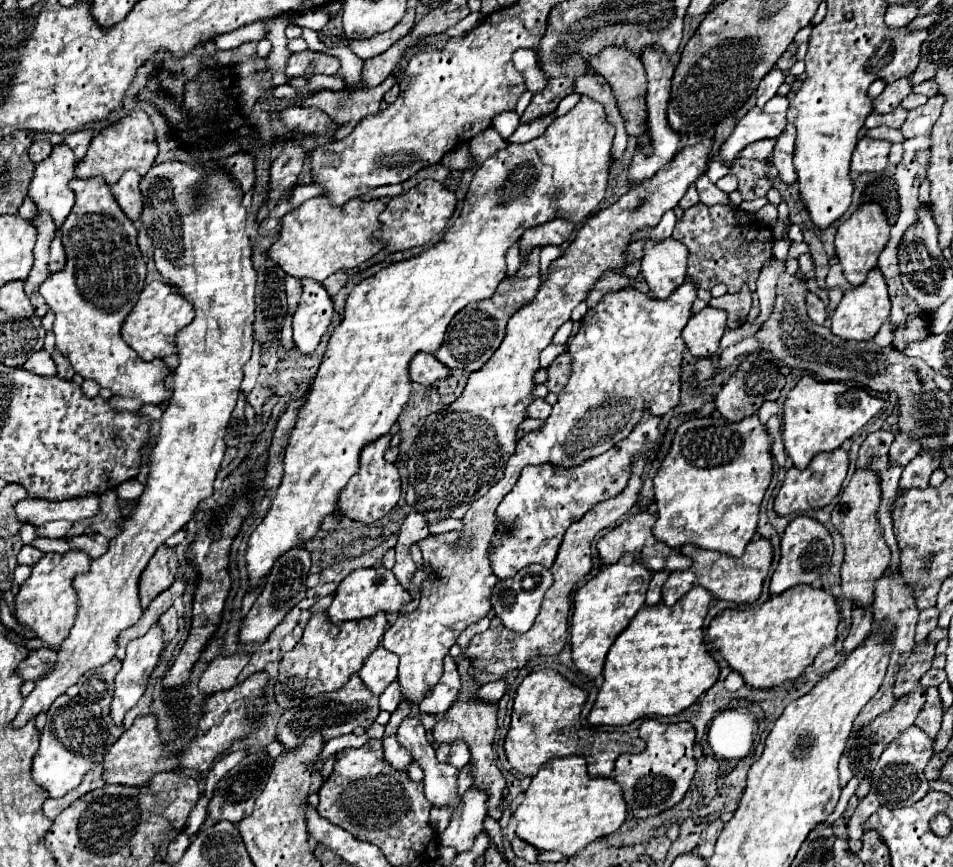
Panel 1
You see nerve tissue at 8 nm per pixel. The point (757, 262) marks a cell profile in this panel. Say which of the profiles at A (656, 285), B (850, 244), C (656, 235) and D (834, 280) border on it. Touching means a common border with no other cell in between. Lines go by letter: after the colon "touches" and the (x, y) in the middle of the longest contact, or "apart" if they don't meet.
A: touches (688, 253)
B: apart
C: touches (673, 228)
D: apart

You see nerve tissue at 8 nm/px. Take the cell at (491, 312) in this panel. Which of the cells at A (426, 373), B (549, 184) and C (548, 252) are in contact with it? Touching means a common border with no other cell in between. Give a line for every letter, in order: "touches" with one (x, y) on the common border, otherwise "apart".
A: touches (443, 363)
B: touches (464, 307)
C: touches (538, 266)

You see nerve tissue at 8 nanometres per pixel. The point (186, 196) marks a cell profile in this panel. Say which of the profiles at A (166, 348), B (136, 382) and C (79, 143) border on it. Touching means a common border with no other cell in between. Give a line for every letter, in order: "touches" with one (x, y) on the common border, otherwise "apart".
A: touches (191, 305)
B: touches (168, 385)
C: apart

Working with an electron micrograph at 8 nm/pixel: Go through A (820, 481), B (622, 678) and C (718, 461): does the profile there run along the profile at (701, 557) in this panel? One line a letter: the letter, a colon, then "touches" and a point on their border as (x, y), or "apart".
A: apart
B: touches (687, 592)
C: touches (717, 550)

